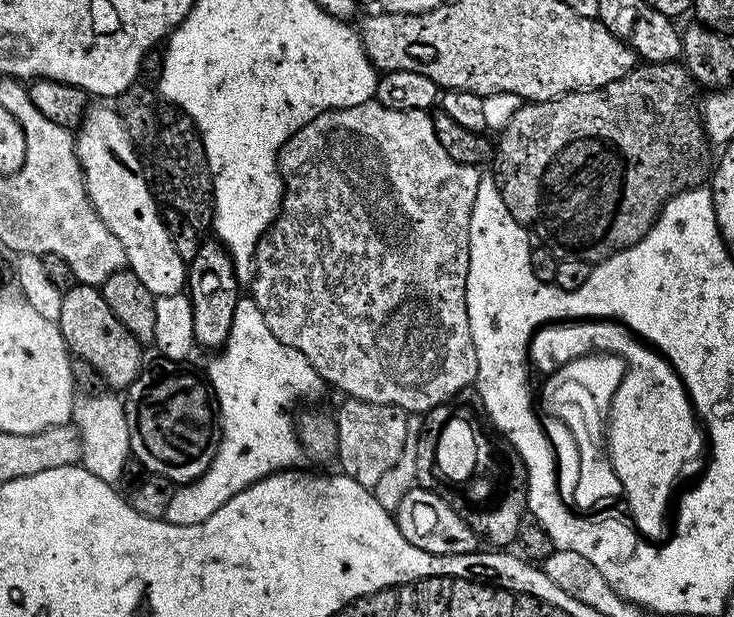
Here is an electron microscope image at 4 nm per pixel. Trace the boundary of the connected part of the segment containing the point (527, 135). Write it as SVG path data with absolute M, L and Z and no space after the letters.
M644 62L622 78L601 88L584 88L581 92L567 92L565 96L556 96L553 100L534 100L521 103L514 118L507 120L501 127L504 129L501 130L500 140L498 136L498 143L494 148L494 165L496 164L494 179L496 187L502 194L502 202L506 202L506 210L510 210L510 214L514 214L514 218L520 224L534 232L536 228L538 235L545 236L549 240L544 239L549 245L555 246L560 252L564 251L561 253L579 260L589 262L609 260L614 253L634 246L652 229L661 210L664 209L666 201L673 200L679 192L685 192L688 188L701 187L709 175L708 148L710 149L710 142L702 127L697 100L696 104L694 102L696 91L698 91L697 85L683 63L649 64Z

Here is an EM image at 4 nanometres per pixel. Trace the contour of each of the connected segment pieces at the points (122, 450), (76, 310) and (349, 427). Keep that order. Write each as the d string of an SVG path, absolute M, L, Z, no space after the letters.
M100 394L81 395L73 403L71 423L80 436L80 464L90 470L94 478L102 478L102 482L115 485L119 476L124 474L124 467L130 459L130 430L126 426L123 399L116 394L96 395Z
M79 282L73 283L61 298L61 316L58 323L62 330L62 338L68 344L69 353L75 359L90 362L90 366L94 366L94 370L100 375L101 381L112 387L109 389L126 390L136 381L142 370L142 363L140 364L142 345L140 341L133 338L130 330L126 330L126 326L122 326L122 322L118 322L118 318L114 318L114 310L110 310L110 306L106 306L106 298L102 298L99 287Z
M351 398L341 399L340 409L334 412L338 446L335 459L340 460L339 471L354 478L362 486L373 489L378 478L398 462L406 441L406 422L409 413L396 404L379 404Z

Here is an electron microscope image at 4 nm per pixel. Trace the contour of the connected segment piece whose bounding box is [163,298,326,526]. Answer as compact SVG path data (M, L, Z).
M241 298L238 302L224 347L213 356L216 357L206 367L206 375L218 405L220 445L208 469L198 479L179 485L170 498L163 519L178 526L206 522L218 506L226 506L246 486L272 472L295 469L305 455L296 436L293 413L288 413L288 408L299 400L314 399L326 388L306 354L274 338L270 326L266 326L266 318L262 318L262 310L258 310L251 298Z

